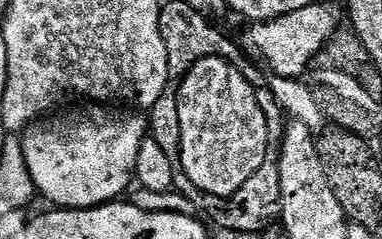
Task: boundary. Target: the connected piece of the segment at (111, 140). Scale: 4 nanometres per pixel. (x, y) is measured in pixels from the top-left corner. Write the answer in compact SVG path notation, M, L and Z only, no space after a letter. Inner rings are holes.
M111 105L83 106L87 107L48 114L32 123L21 135L25 165L32 175L36 192L40 196L43 194L51 205L59 209L86 209L118 200L122 196L119 194L133 183L137 153L141 153L141 145L149 135L146 121L139 116L142 114L134 110L114 111L114 106Z

